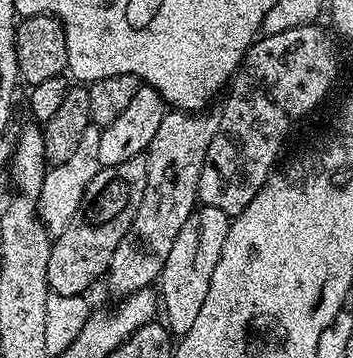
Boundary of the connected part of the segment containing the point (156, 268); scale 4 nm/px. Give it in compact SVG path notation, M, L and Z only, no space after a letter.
M168 111L161 119L159 129L153 134L153 143L149 143L146 151L145 195L141 195L141 207L137 207L137 215L133 215L133 223L129 231L125 231L125 239L117 243L117 251L113 251L113 259L109 259L109 267L105 274L107 289L122 299L137 291L154 286L160 280L165 259L180 234L181 227L189 219L189 215L197 207L197 194L201 167L205 163L205 151L209 151L209 143L213 143L213 135L219 126L219 113L213 111Z

